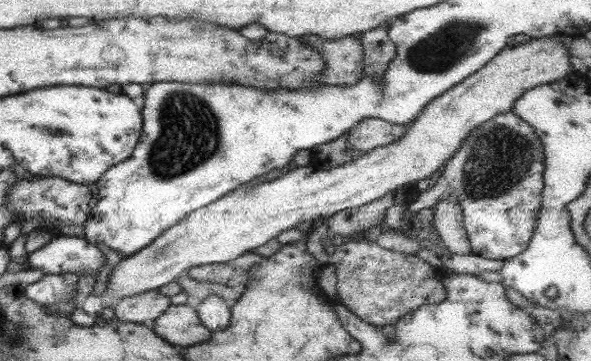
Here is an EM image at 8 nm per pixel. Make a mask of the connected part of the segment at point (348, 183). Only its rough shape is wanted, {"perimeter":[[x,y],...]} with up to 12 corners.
{"perimeter":[[556,38],[504,47],[397,141],[289,167],[122,260],[99,314],[194,266],[433,178],[468,132],[564,78]]}

